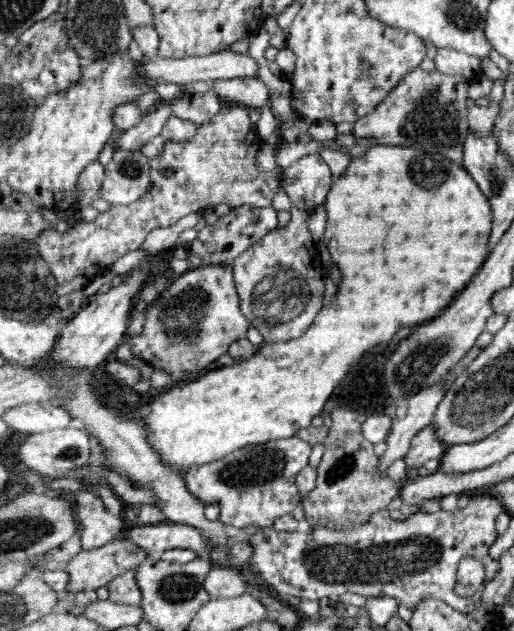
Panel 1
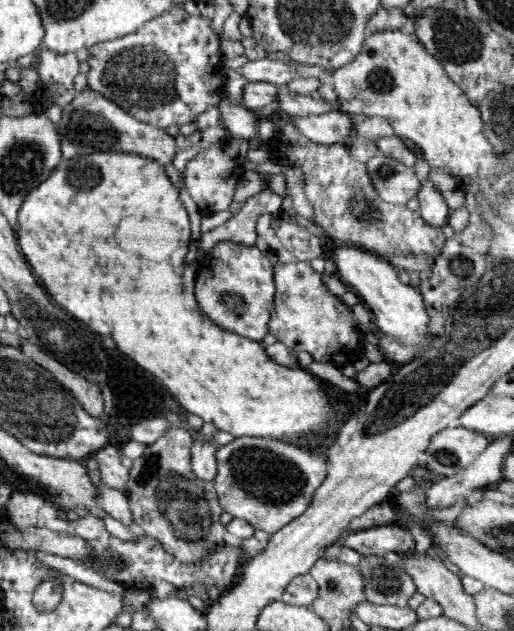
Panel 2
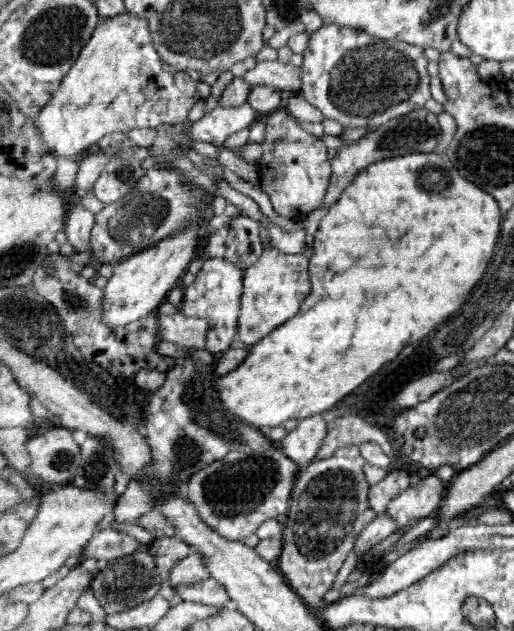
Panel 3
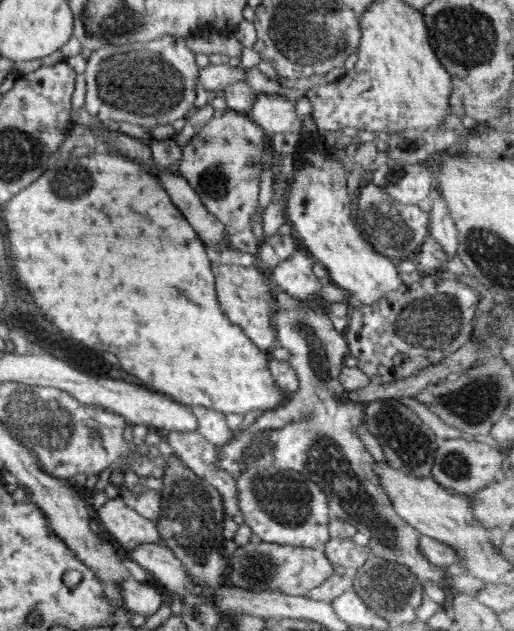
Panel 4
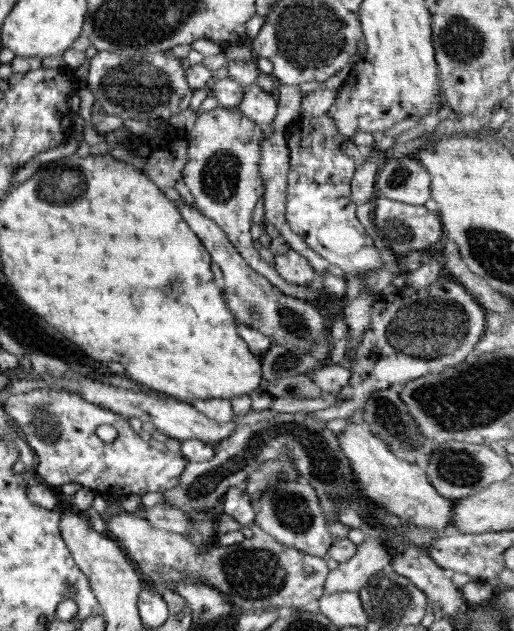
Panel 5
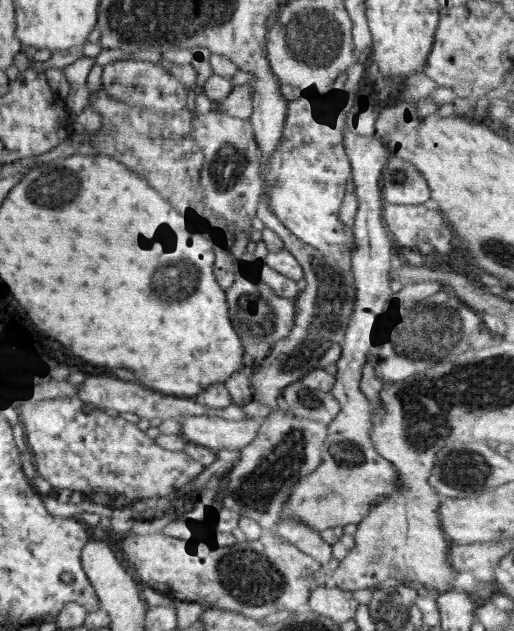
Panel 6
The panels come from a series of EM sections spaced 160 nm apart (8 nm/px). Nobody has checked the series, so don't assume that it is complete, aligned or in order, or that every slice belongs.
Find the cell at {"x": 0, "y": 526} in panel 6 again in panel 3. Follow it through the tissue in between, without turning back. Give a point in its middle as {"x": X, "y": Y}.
{"x": 432, "y": 607}

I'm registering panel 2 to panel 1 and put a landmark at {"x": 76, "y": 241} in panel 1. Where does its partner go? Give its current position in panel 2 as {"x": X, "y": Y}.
{"x": 437, "y": 241}

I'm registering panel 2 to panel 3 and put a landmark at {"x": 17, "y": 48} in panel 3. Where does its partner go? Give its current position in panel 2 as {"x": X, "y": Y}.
{"x": 496, "y": 48}

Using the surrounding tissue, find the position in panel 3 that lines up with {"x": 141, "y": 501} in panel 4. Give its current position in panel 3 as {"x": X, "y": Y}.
{"x": 372, "y": 501}

